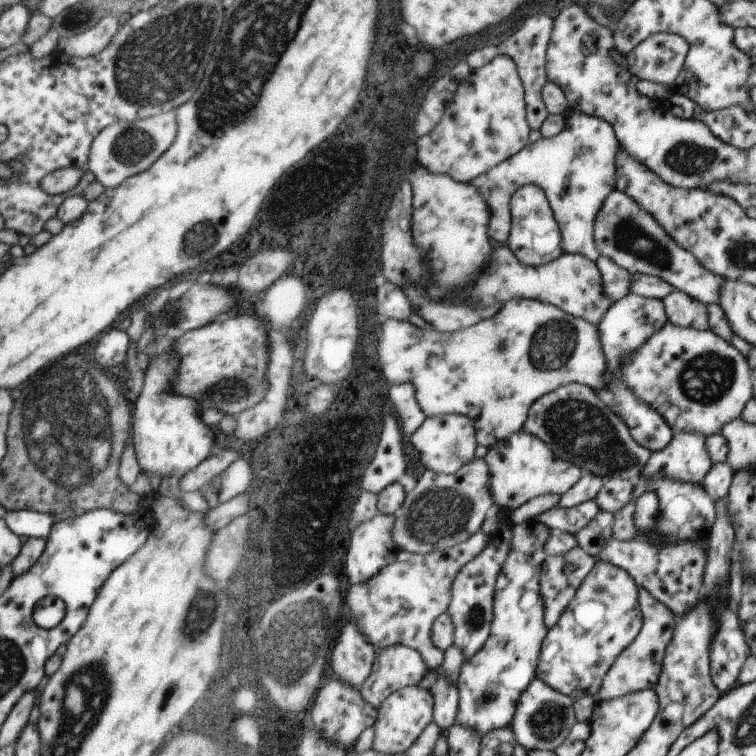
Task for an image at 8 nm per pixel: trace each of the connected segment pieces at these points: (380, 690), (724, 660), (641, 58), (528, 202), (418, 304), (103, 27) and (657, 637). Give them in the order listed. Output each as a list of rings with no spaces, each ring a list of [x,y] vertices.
[[[377,648],[373,672],[367,680],[363,680],[359,694],[363,696],[363,702],[367,702],[373,710],[379,710],[391,694],[401,688],[417,686],[427,670],[429,668],[423,664],[421,656],[411,648]]]
[[[729,606],[719,608],[719,632],[711,644],[711,666],[709,668],[711,668],[711,678],[721,694],[735,688],[737,670],[741,670],[741,666],[749,654],[751,652],[747,650],[747,638],[743,638],[743,630],[739,630],[739,620],[737,620],[735,612],[731,612]]]
[[[655,34],[639,42],[627,56],[627,72],[635,80],[657,82],[673,88],[673,80],[681,74],[689,42],[675,34]]]
[[[525,184],[519,188],[519,192],[513,192],[509,196],[509,214],[511,214],[511,230],[507,236],[507,246],[515,254],[515,258],[525,266],[543,266],[551,264],[551,260],[559,260],[563,256],[563,238],[559,224],[555,222],[551,204],[545,200],[543,190]]]
[[[403,284],[399,288],[409,300],[411,312],[417,314],[421,320],[433,326],[433,330],[439,330],[439,332],[455,332],[461,328],[469,328],[481,320],[495,316],[495,312],[503,306],[503,304],[495,304],[483,310],[475,310],[469,306],[449,306],[447,302],[437,304],[437,302],[431,302],[431,298],[413,284]]]
[[[109,14],[109,16],[103,16],[103,20],[87,32],[81,32],[73,38],[59,38],[59,50],[63,50],[69,56],[91,58],[91,56],[97,56],[99,52],[105,52],[105,48],[111,46],[119,30],[121,30],[121,24],[117,16]]]
[[[639,588],[639,608],[643,608],[643,632],[635,636],[635,644],[615,660],[615,668],[611,668],[611,676],[603,680],[603,686],[599,688],[597,700],[619,700],[621,696],[629,696],[631,692],[639,690],[651,690],[655,684],[659,684],[659,676],[663,672],[663,660],[667,654],[667,648],[671,646],[671,640],[675,636],[675,616],[663,602],[653,598],[645,588]]]

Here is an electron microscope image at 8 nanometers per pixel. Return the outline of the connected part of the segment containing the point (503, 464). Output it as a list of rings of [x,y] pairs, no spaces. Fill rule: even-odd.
[[[525,430],[517,432],[515,436],[507,436],[507,440],[499,440],[499,444],[489,446],[483,460],[491,470],[491,494],[495,496],[495,506],[499,510],[507,510],[509,514],[539,496],[561,498],[571,492],[571,488],[575,488],[575,484],[579,484],[579,480],[583,478],[579,466],[569,460],[557,458],[545,442],[541,442],[537,436],[527,434]]]

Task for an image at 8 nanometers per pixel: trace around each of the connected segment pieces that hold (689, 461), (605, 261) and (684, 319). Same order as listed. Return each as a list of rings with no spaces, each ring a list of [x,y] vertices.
[[[673,432],[671,444],[651,456],[643,470],[645,480],[679,480],[701,484],[703,476],[711,472],[713,462],[707,454],[707,438],[695,432]]]
[[[599,256],[595,266],[597,266],[597,270],[601,274],[601,282],[603,282],[601,284],[603,298],[609,298],[609,302],[617,302],[629,294],[629,286],[631,286],[629,272],[621,270],[605,256]]]
[[[671,290],[663,298],[663,306],[667,312],[667,322],[679,328],[693,328],[693,330],[709,330],[709,314],[703,302],[697,302],[689,294],[679,290]]]

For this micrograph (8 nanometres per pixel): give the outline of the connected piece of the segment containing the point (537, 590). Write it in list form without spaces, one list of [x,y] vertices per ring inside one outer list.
[[[525,520],[521,524],[513,524],[511,540],[509,540],[509,554],[501,564],[501,570],[495,578],[495,594],[493,594],[493,620],[489,638],[469,660],[461,664],[457,690],[459,690],[459,714],[457,724],[469,728],[471,732],[479,734],[479,738],[487,736],[489,732],[505,732],[511,728],[513,718],[517,714],[517,704],[527,692],[527,688],[537,678],[541,648],[547,638],[547,624],[545,624],[545,606],[541,598],[541,572],[547,556],[543,554],[543,544],[551,536],[551,530],[537,520]]]

